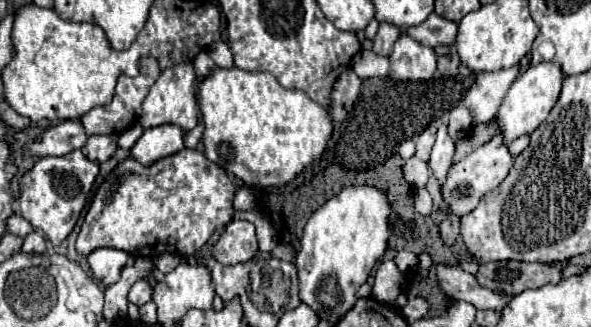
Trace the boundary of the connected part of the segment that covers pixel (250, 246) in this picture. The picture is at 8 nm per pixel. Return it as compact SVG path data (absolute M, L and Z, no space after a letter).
M232 221L224 235L214 243L212 257L222 265L238 265L250 261L258 251L256 231L250 221Z

